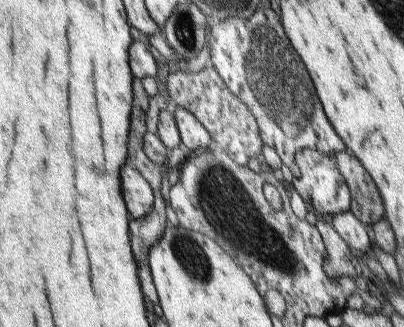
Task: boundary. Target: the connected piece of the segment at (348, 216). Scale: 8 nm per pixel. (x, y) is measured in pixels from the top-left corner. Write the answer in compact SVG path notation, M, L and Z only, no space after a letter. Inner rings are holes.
M352 211L339 212L333 216L333 224L350 247L365 253L372 249L374 241L371 228L360 221Z

